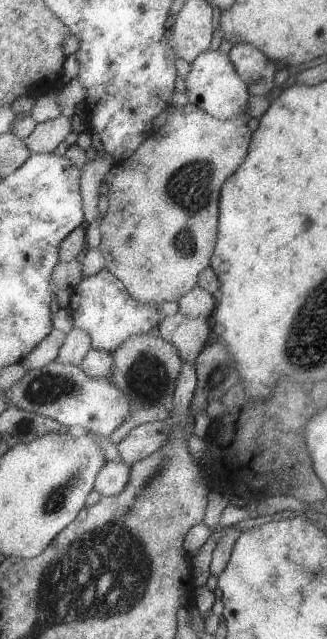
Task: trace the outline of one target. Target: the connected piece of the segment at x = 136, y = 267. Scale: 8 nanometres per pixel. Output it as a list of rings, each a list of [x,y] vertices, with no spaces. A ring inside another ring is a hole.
[[[269,95],[252,96],[247,112],[225,120],[211,116],[191,102],[172,106],[167,122],[143,141],[131,158],[116,162],[109,171],[105,182],[109,191],[105,193],[111,200],[111,206],[107,208],[109,212],[105,212],[107,218],[101,228],[103,244],[99,249],[106,258],[105,268],[123,281],[134,299],[141,302],[179,302],[190,290],[199,286],[199,277],[202,271],[212,266],[217,246],[221,186],[225,178],[233,174],[247,158],[254,136],[247,122],[252,117],[260,119],[272,102]]]

